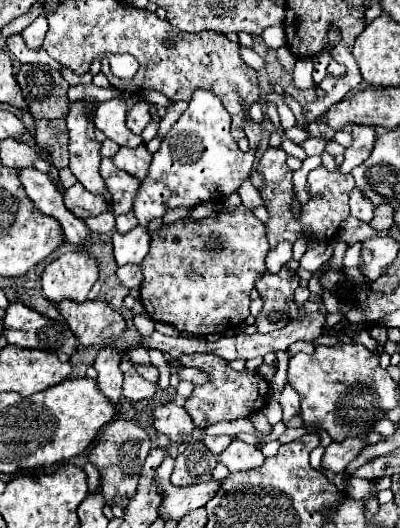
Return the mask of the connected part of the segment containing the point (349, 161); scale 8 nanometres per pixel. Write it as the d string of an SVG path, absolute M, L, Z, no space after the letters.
M351 125L351 133L353 133L353 143L345 151L345 161L339 167L341 173L349 173L353 167L363 163L373 151L373 145L377 141L375 127L371 125Z

